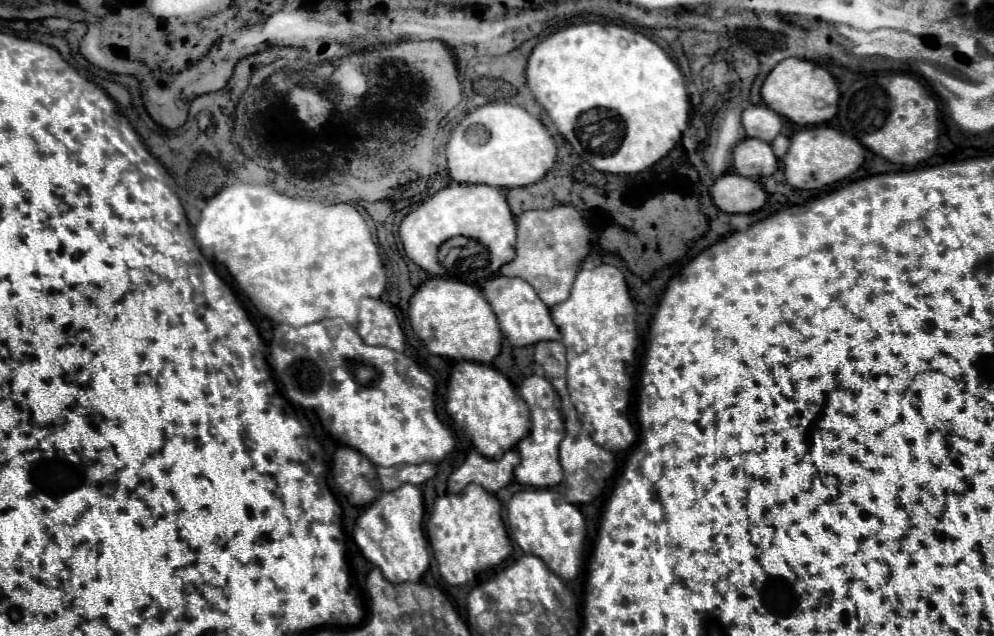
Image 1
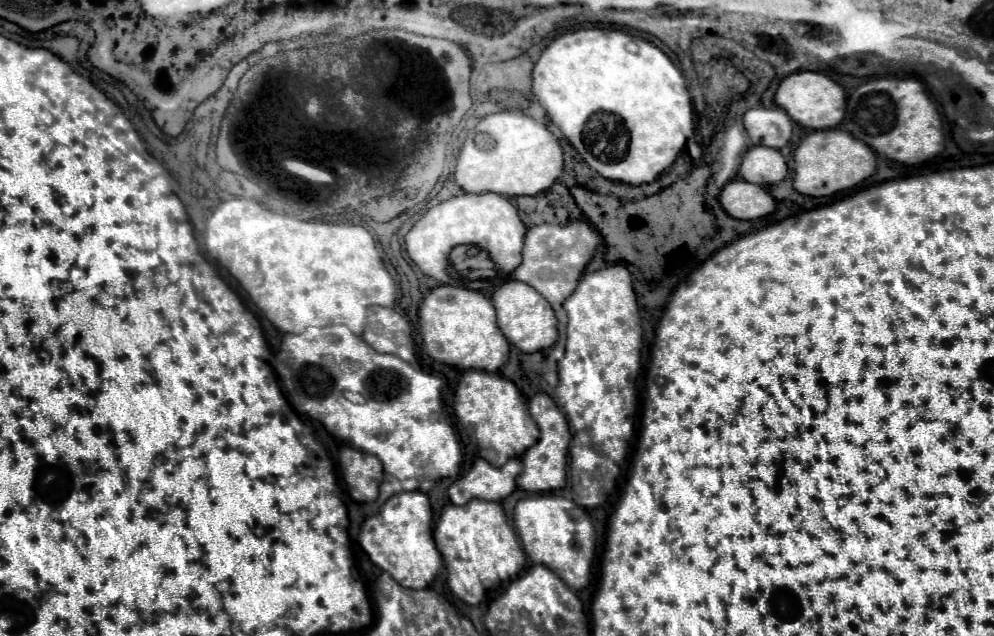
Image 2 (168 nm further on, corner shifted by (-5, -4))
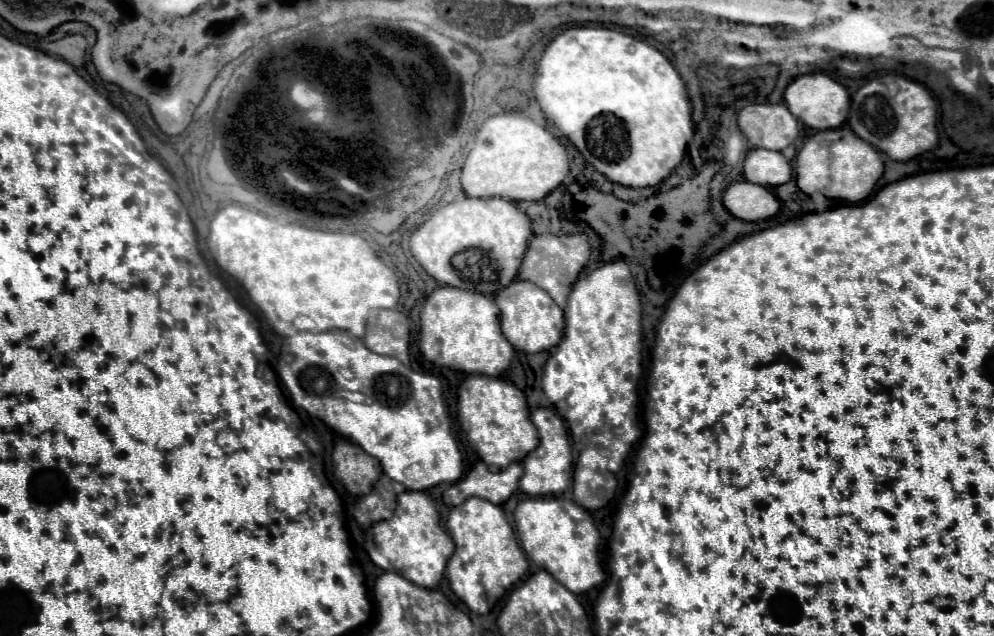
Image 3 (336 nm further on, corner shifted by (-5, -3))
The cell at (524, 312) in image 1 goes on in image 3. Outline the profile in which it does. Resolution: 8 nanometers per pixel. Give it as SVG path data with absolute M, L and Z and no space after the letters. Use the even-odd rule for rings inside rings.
M514 280L510 286L506 286L498 296L496 304L502 312L502 332L508 338L508 342L522 352L536 354L554 348L562 334L564 334L564 312L562 308L536 284Z

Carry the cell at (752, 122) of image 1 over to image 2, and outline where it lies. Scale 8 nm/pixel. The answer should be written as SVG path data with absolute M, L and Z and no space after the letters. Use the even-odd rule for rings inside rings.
M756 107L744 113L744 127L754 145L782 149L792 135L792 119L780 107Z

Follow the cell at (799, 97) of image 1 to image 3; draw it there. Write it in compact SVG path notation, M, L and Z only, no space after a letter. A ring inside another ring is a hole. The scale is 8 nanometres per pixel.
M804 74L796 78L784 92L784 102L788 104L790 112L802 120L806 126L816 128L816 130L828 130L828 128L838 128L842 126L848 118L850 110L850 94L848 90L832 80L826 74Z

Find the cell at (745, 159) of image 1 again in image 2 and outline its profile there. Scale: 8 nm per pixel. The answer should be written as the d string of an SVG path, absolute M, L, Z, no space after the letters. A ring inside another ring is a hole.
M764 145L750 147L740 165L742 179L756 185L774 185L788 175L786 161L778 149L768 149Z

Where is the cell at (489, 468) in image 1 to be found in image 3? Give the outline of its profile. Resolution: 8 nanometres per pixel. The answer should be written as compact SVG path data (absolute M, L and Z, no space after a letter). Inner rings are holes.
M478 462L464 480L454 482L446 492L444 492L444 502L448 506L458 506L470 496L484 498L492 504L504 504L512 492L518 488L518 480L524 474L522 464L514 462L510 464L504 472L490 472L484 462Z

